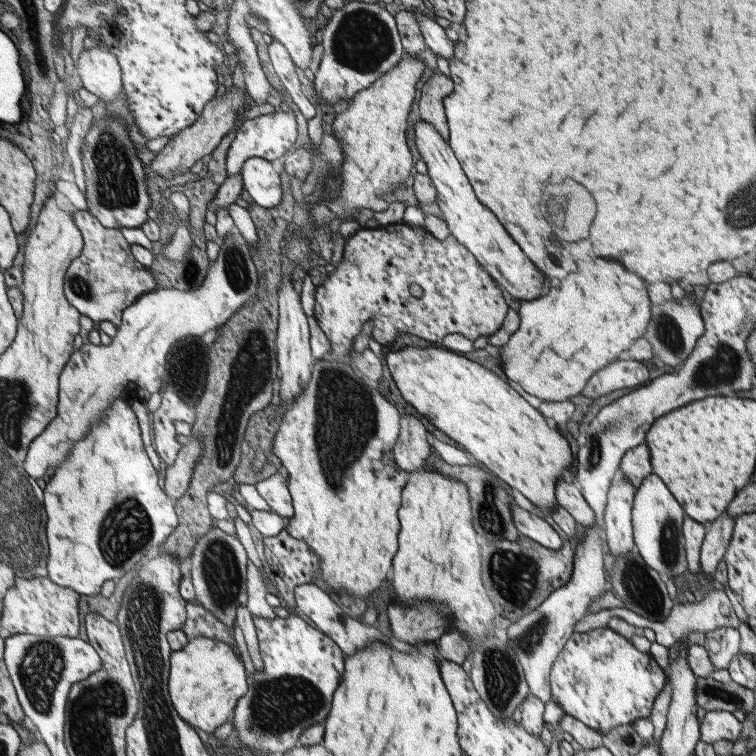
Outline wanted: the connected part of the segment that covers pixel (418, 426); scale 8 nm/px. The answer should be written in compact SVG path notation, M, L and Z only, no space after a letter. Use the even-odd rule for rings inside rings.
M402 416L400 434L393 450L396 465L410 474L420 471L431 455L434 450L428 443L422 422L414 416Z

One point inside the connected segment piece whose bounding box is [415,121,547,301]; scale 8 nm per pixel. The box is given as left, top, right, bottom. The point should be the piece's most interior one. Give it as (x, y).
(469, 221)

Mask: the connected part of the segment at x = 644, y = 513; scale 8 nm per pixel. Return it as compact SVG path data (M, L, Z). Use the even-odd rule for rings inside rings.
M650 474L650 478L646 478L638 487L631 513L635 546L645 563L670 578L686 574L689 570L689 560L682 534L684 510L656 474Z

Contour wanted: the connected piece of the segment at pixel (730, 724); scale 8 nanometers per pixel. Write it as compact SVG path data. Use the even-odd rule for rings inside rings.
M708 710L700 725L700 741L708 744L720 740L735 742L739 740L742 732L742 721L725 710Z

